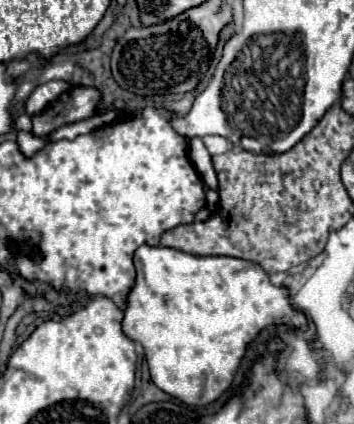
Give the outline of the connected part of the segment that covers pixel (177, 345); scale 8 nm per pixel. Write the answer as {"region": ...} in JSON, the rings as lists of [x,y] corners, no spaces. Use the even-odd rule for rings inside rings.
{"region":[[[143,245],[137,249],[135,253],[135,269],[137,269],[137,283],[135,287],[131,289],[129,293],[129,299],[127,299],[127,309],[125,309],[125,317],[123,317],[123,329],[125,329],[125,335],[133,341],[139,341],[145,349],[145,355],[147,355],[147,367],[149,367],[149,373],[151,373],[151,381],[165,393],[177,397],[179,401],[183,401],[185,405],[191,405],[191,407],[205,407],[205,405],[211,405],[213,401],[217,401],[233,383],[235,375],[237,375],[237,369],[243,361],[243,355],[247,353],[247,347],[251,345],[251,341],[255,341],[259,337],[259,333],[269,327],[269,325],[287,325],[289,331],[307,331],[309,325],[307,325],[307,315],[301,313],[299,309],[293,309],[291,301],[289,301],[289,289],[285,285],[277,287],[269,281],[269,275],[257,265],[257,263],[251,263],[251,261],[245,261],[245,259],[237,259],[237,257],[195,257],[195,255],[189,255],[189,253],[183,253],[183,251],[177,251],[177,249],[169,249],[169,247],[149,247],[149,245]]]}

